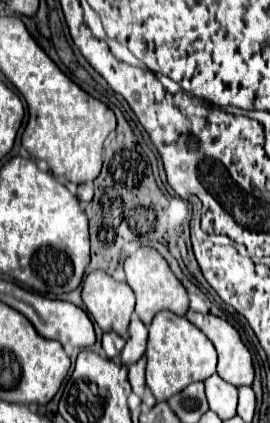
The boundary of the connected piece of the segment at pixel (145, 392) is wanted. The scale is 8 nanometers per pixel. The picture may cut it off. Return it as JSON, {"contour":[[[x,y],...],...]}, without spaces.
{"contour":[[[142,357],[138,363],[134,363],[132,367],[128,367],[128,379],[130,379],[130,385],[132,385],[132,391],[142,399],[142,403],[146,407],[154,407],[156,399],[152,395],[152,391],[148,389],[146,385],[146,379],[144,379],[144,369],[146,369],[146,357]]]}

